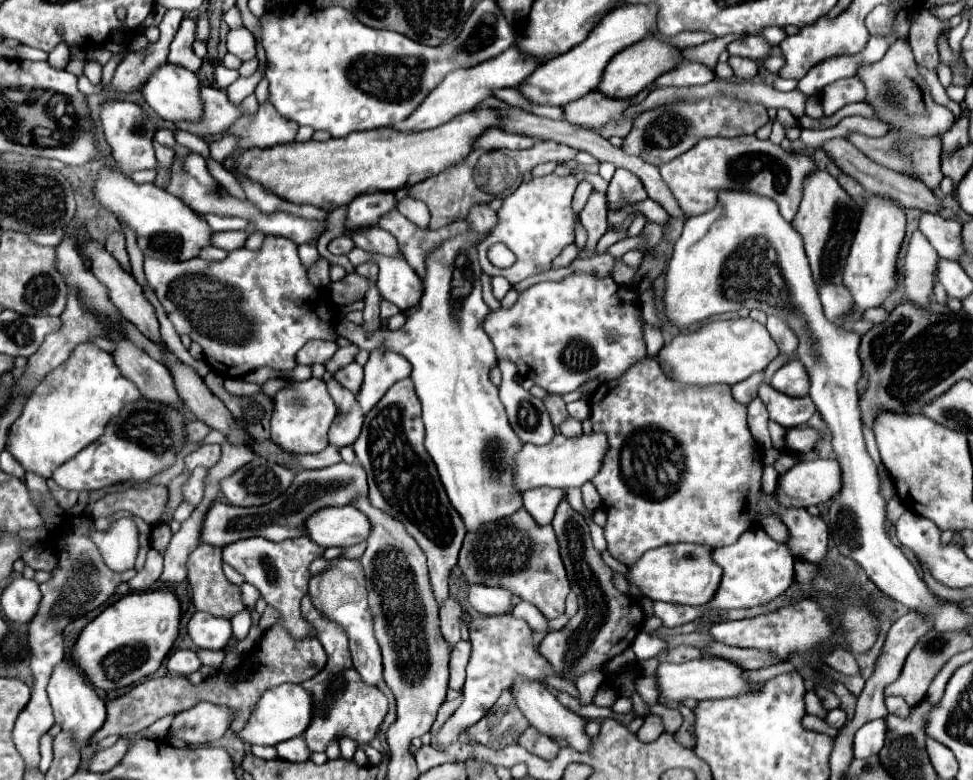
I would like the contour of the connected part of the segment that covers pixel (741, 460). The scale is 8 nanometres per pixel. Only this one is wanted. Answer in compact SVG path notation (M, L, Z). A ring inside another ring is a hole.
M643 358L643 362L631 366L627 374L599 386L599 390L595 390L589 398L589 406L593 430L603 432L609 442L603 466L599 474L591 478L591 484L603 498L607 512L607 550L621 564L631 566L645 550L665 544L687 542L711 548L729 546L731 542L737 542L747 528L759 522L761 514L757 502L761 498L767 500L769 508L779 514L789 528L791 540L787 546L793 556L815 564L825 560L829 530L823 518L811 516L803 508L783 508L773 496L765 496L761 492L761 448L747 428L747 408L735 402L731 386L683 386L667 380L657 360Z

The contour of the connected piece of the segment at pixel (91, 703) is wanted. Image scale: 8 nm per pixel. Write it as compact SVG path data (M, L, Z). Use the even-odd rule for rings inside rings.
M61 662L53 670L53 676L49 680L47 692L49 692L51 706L53 706L55 724L59 724L63 732L69 732L73 736L73 742L79 748L89 746L91 736L99 728L103 728L103 722L107 720L105 702L95 694L95 688L87 682L87 678L81 674L81 670L73 662Z

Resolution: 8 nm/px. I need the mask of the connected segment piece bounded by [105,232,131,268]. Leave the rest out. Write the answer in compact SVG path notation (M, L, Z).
M109 232L107 234L107 242L105 242L105 248L109 254L113 254L117 258L117 262L125 268L131 268L129 266L129 256L125 252L125 238L121 232Z

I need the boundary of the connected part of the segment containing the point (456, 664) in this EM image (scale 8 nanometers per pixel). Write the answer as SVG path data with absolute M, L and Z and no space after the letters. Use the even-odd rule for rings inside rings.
M457 642L449 660L449 670L451 670L451 678L449 678L449 688L451 690L461 690L463 682L465 682L465 666L469 662L469 654L471 654L471 644L469 642Z

